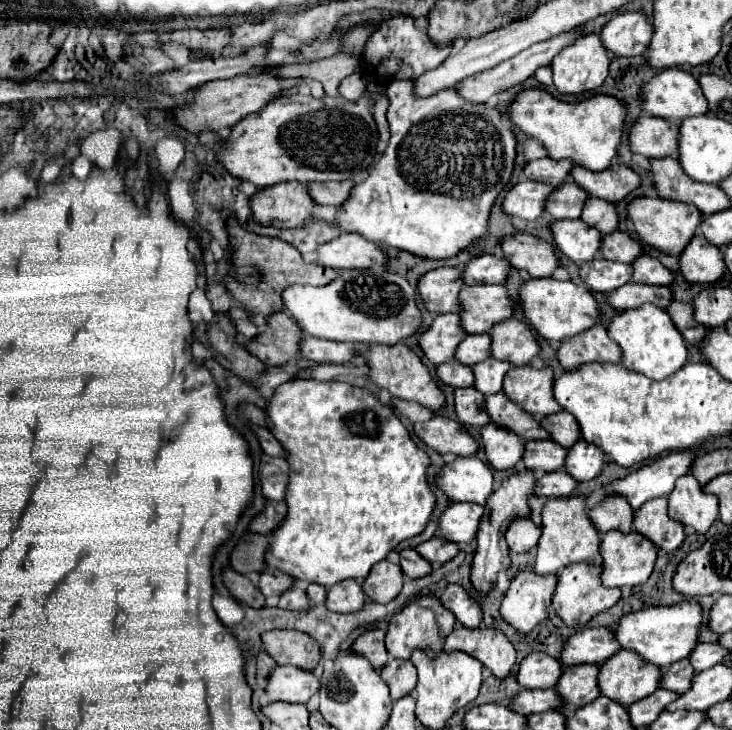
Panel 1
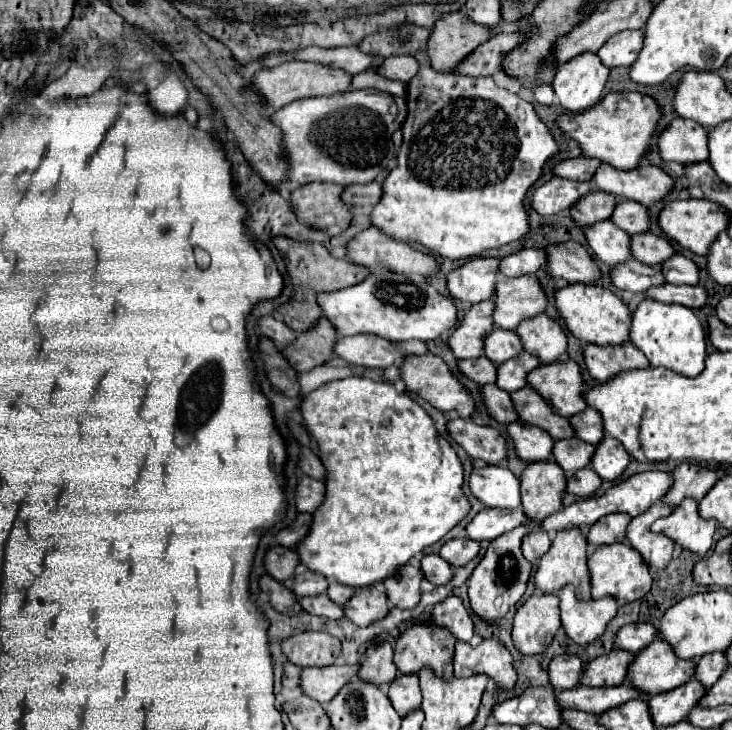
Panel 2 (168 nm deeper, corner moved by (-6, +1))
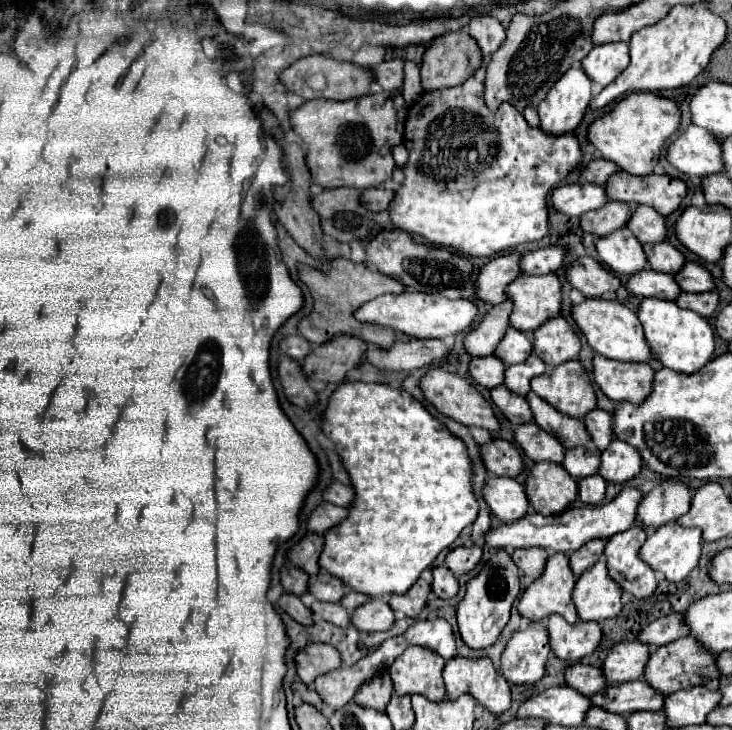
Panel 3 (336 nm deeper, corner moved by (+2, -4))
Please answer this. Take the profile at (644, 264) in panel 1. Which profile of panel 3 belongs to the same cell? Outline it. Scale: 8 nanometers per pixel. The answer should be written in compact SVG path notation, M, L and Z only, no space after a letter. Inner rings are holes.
M686 263L684 269L680 273L676 273L674 277L686 293L706 293L706 291L712 291L716 287L712 273L706 271L698 263Z

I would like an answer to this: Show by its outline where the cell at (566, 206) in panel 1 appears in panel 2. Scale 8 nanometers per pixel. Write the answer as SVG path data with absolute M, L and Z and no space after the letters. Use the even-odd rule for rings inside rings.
M594 190L588 196L582 196L578 200L578 204L574 204L570 208L570 216L580 226L608 220L610 212L614 210L614 202L616 202L616 198L612 194L606 194L602 190Z

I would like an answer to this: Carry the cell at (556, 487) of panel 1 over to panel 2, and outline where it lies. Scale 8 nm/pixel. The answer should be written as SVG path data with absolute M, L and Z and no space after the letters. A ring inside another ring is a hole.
M582 468L576 474L568 476L566 480L566 492L580 496L580 498L588 498L594 494L594 490L602 484L600 476L596 476L594 472L590 472L590 468Z

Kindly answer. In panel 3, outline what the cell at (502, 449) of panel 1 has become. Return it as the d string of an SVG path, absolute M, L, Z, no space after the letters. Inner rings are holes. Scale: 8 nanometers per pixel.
M536 423L518 425L514 431L516 441L524 449L524 455L532 461L554 461L562 463L564 459L564 447L562 443L548 431L540 429Z

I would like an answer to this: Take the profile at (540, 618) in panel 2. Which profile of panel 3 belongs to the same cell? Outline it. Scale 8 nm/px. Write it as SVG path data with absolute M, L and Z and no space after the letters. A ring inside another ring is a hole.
M542 621L542 625L530 625L528 623L528 627L524 631L516 631L512 635L512 639L508 641L508 645L502 653L500 671L502 671L504 679L512 685L532 685L544 677L548 653L550 653L550 645L548 645L546 623L544 621Z

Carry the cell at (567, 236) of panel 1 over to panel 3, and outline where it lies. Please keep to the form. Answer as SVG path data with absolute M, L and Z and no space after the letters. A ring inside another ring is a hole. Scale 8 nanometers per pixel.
M628 227L612 233L610 237L600 237L600 241L596 243L596 251L602 263L618 275L634 275L648 267L642 243Z

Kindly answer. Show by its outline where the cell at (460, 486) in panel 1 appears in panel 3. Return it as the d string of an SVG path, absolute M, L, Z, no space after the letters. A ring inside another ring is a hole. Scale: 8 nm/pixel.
M488 477L484 485L484 499L492 513L502 519L504 523L514 523L528 515L530 503L524 491L524 485L520 485L516 479L510 477Z

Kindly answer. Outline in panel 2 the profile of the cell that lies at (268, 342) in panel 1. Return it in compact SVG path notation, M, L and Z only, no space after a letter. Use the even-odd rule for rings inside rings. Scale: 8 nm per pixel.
M320 318L314 328L298 334L294 342L286 344L282 354L296 372L306 372L326 362L326 358L334 352L336 338L332 324L326 318Z

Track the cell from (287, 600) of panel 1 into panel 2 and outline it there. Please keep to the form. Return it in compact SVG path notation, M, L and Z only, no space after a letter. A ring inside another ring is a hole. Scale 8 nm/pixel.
M318 594L312 598L298 598L298 604L302 606L304 612L314 614L314 616L326 616L326 618L342 618L342 606L334 604L326 594Z

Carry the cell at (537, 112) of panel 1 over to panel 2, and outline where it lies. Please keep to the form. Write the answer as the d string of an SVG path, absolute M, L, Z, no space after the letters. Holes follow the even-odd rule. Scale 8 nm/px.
M614 92L586 112L576 114L570 122L564 122L564 118L558 116L556 126L568 138L578 142L586 158L598 158L618 170L632 170L644 156L658 120L660 110L650 96L640 92Z

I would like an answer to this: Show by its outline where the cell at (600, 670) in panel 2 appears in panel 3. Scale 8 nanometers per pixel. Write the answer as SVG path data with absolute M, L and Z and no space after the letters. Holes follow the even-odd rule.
M626 641L618 643L610 649L602 669L606 677L614 683L626 683L626 681L638 681L644 673L644 667L650 657L650 645Z

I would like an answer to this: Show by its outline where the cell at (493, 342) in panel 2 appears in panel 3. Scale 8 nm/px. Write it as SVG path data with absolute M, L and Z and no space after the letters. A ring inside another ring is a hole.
M508 329L506 337L500 341L496 355L506 363L506 365L514 365L514 363L522 363L528 359L528 355L532 353L532 339L528 333L522 333L518 329Z

